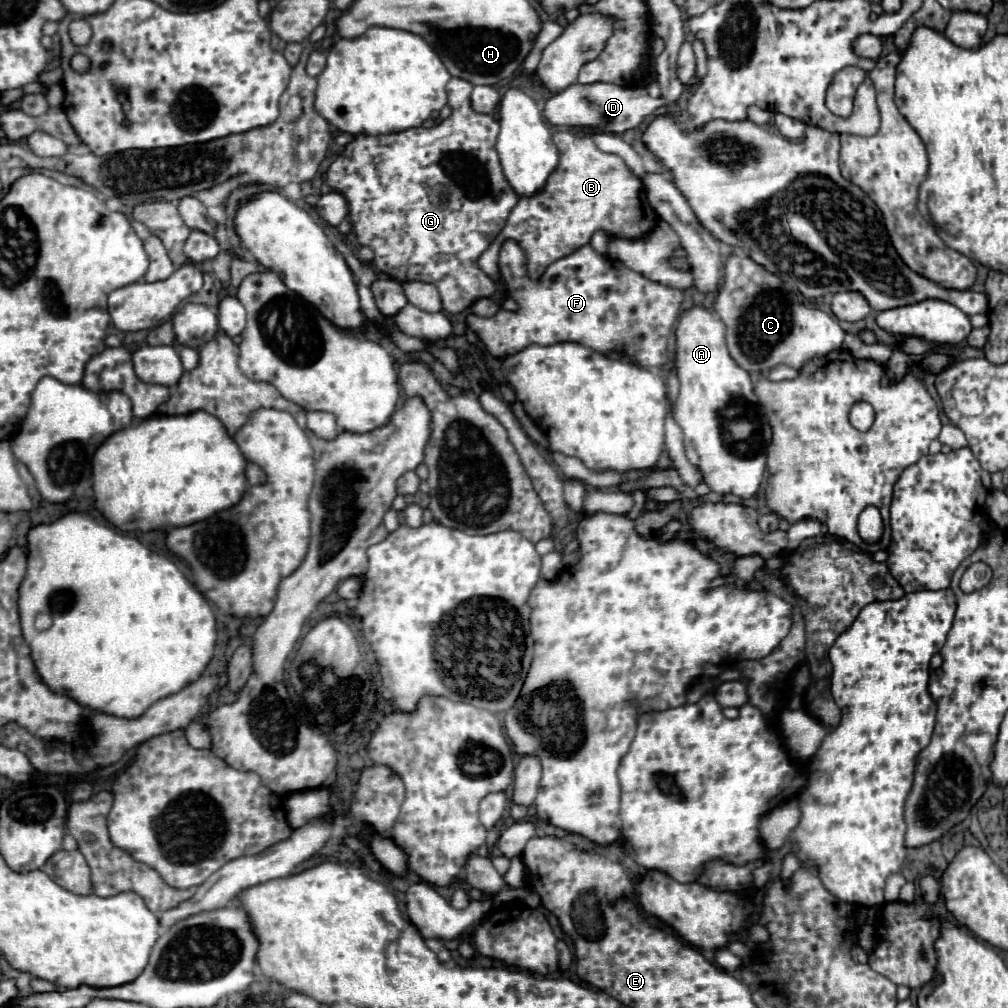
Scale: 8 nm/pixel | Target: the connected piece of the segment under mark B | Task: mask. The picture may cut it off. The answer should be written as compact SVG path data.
M570 130L554 132L552 140L560 152L560 164L548 178L544 192L518 200L504 230L478 260L480 268L496 282L502 282L498 252L506 240L516 240L520 244L528 258L530 276L540 278L552 262L586 246L596 230L604 230L610 238L640 240L658 224L658 218L644 210L642 180L620 156L602 152L590 136L576 136Z

